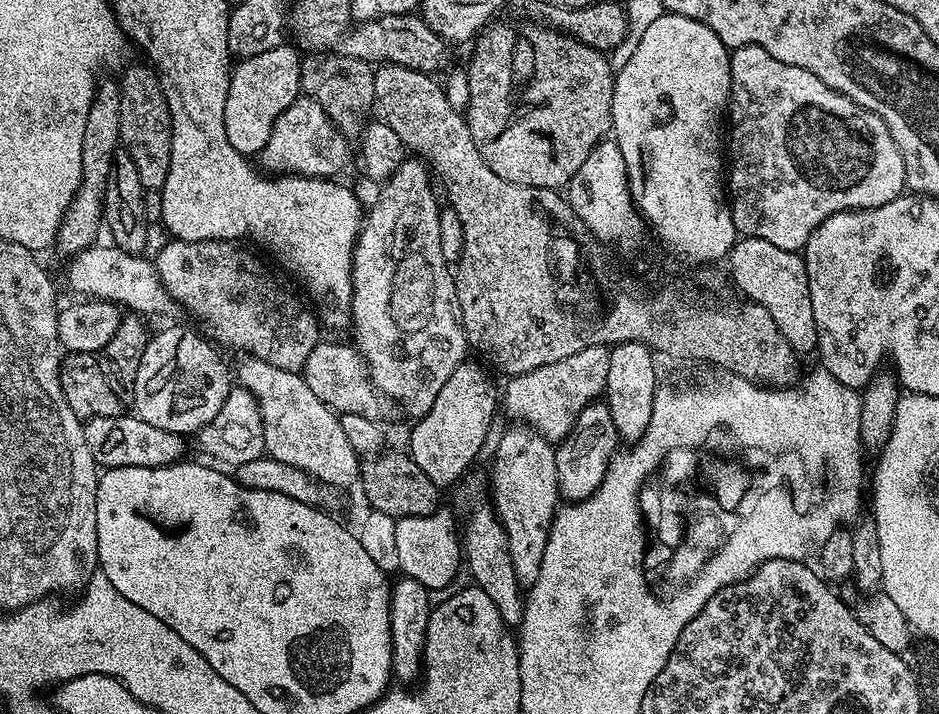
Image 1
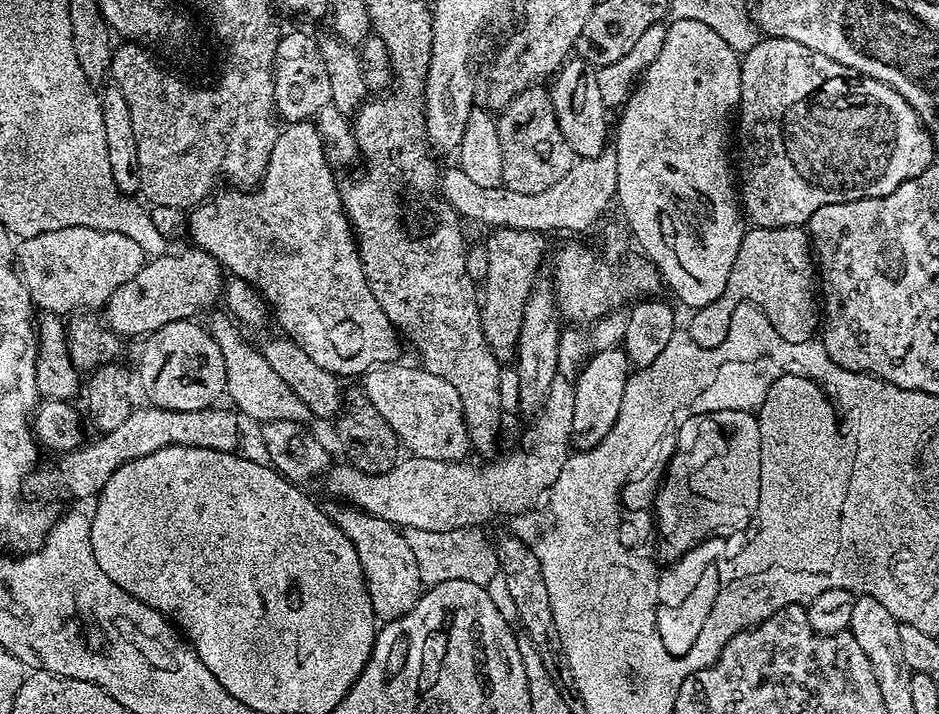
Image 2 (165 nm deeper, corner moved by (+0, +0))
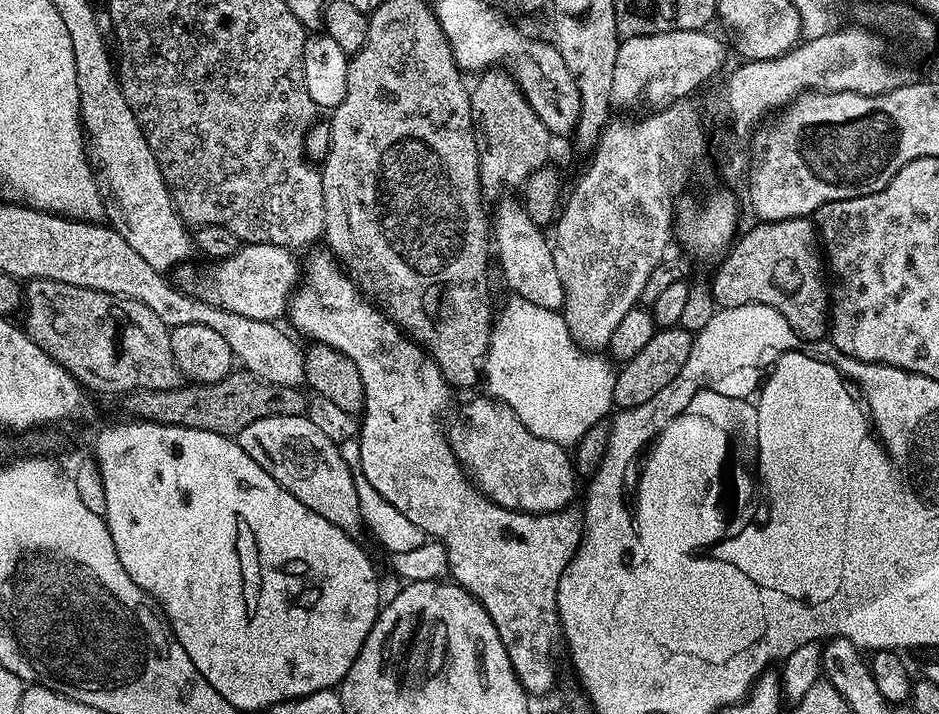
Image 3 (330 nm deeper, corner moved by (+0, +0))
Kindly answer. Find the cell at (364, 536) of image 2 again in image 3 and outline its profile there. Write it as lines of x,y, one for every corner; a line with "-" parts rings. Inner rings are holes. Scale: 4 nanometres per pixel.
307,415
258,418
250,422
250,426
243,428
238,442
242,450
246,450
246,454
250,454
250,458
254,458
254,462
258,462
258,466
262,466
262,470
266,470
266,474
270,474
270,478
274,478
278,486
282,486
282,490
290,490
290,494
294,494
294,498
298,498
302,506
310,506
310,510
314,510
314,514
322,514
326,522
334,522
334,526
351,533
352,528
360,528
362,524
355,478
352,477
350,466
343,460
339,443
332,441
314,421
308,419

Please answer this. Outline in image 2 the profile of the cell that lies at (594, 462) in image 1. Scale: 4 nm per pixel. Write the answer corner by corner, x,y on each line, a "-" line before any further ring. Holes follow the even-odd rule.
623,347
592,352
577,373
576,394
574,396
574,428
572,446
577,452
588,452
614,426
618,410
622,410
622,394
630,375
628,356

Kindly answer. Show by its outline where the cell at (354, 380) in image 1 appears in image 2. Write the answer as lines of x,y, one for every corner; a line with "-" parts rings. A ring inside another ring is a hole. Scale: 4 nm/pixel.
400,363
385,364
364,373
362,377
364,399
372,403
374,410
378,410
378,414
382,414
382,418
386,418
386,422
390,422
390,430
394,430
397,441
401,445
404,443
409,448
407,451
411,455
435,460
467,461
470,456
468,427
464,421
464,407
458,390
454,390
454,386
450,386
450,382
438,378
438,374
430,374
423,366
411,368
408,364

